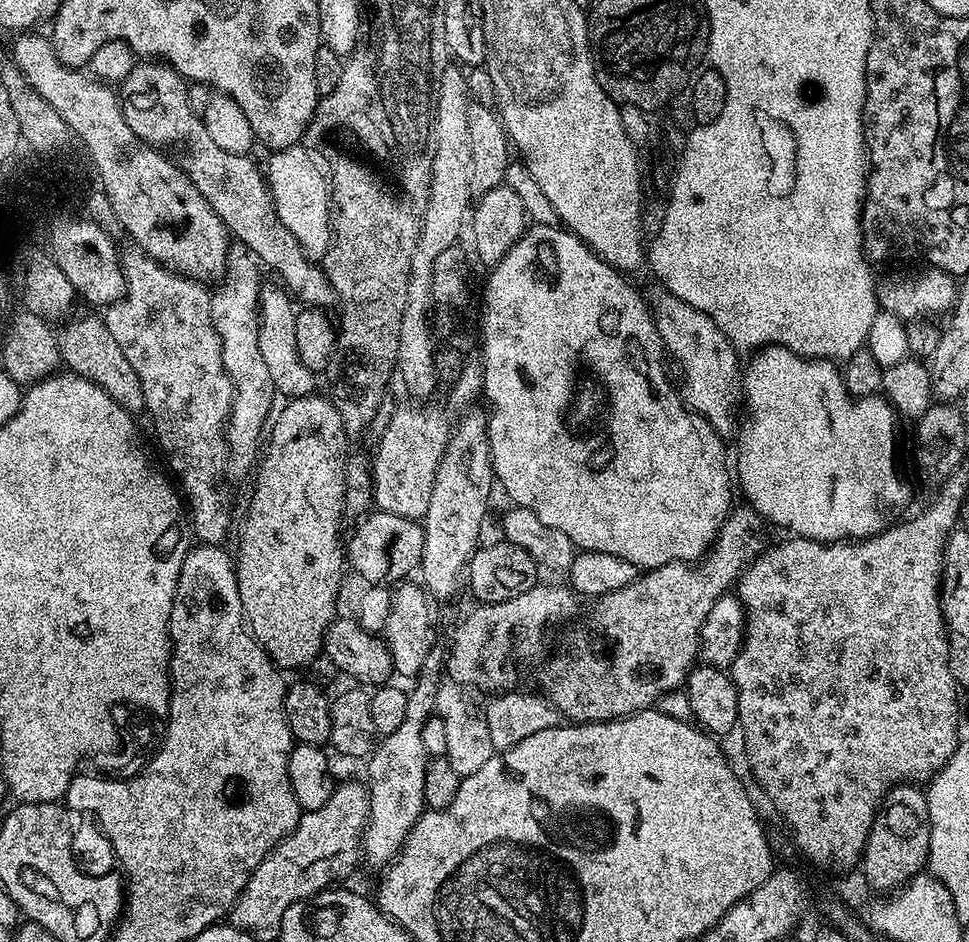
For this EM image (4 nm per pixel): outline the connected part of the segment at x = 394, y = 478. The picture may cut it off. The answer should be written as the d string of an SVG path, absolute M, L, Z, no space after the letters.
M424 402L419 406L421 408L400 408L392 417L388 420L388 425L384 428L384 433L380 436L380 445L376 448L376 461L371 461L370 467L372 470L372 498L375 507L382 512L389 512L390 514L400 515L404 519L410 519L413 521L423 521L424 516L427 514L427 507L430 504L431 490L434 488L435 472L438 470L439 463L442 462L443 452L447 448L448 440L452 436L454 427L453 417L448 417L448 412L440 404L432 404L433 402Z

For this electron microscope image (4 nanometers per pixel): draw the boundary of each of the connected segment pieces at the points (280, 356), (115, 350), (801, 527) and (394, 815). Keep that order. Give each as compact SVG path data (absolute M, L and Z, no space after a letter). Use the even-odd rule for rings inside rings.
M265 283L260 289L260 325L258 326L258 350L262 350L262 359L266 361L266 367L270 370L272 387L277 393L285 392L285 397L311 396L317 377L306 366L302 366L302 360L298 358L298 341L294 334L296 314L298 308L293 297L279 283Z
M97 315L80 316L77 320L71 320L69 319L63 325L65 328L59 329L58 332L63 367L71 375L84 376L102 390L106 390L106 394L110 394L110 398L114 398L114 402L118 402L118 406L122 406L127 412L143 413L145 406L142 382L138 382L138 374L134 374L134 366L130 366L126 354L122 354L122 346L118 346L118 341L114 339L114 334L110 334L103 319Z
M769 344L757 351L756 356L748 364L748 369L746 367L742 372L742 408L748 411L748 417L745 420L741 419L738 424L738 431L735 433L734 439L736 438L736 458L734 454L734 480L738 485L738 492L745 496L747 507L753 508L758 515L765 520L769 525L777 524L778 527L784 528L788 527L793 537L803 538L806 540L818 540L821 542L844 542L849 538L867 538L870 536L876 536L880 532L883 532L885 528L889 527L890 519L884 512L888 512L891 508L904 508L908 504L908 484L906 481L900 477L900 472L896 469L896 420L898 421L898 413L891 404L888 403L887 399L880 394L871 394L868 396L852 396L848 392L847 386L844 384L844 377L842 375L841 369L837 367L835 363L831 360L826 360L823 358L809 358L807 356L800 356L797 352L790 351L789 348L782 348L779 344Z
M435 641L429 650L422 669L416 674L416 684L410 690L406 706L406 718L394 734L383 737L367 757L368 780L366 787L370 798L368 827L364 829L362 852L379 866L387 866L395 861L403 849L408 833L412 831L417 820L425 815L424 771L430 757L422 746L420 728L433 711L435 694L444 681L444 673L450 657L447 643ZM443 674L443 675L442 675ZM408 735L408 736L407 736Z

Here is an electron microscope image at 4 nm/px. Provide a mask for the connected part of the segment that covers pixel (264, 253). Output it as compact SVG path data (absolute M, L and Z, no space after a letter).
M185 78L180 81L180 92L130 92L130 94L128 94L128 83L122 80L118 88L118 95L121 99L126 124L130 126L131 132L137 136L138 140L156 148L186 144L182 150L182 158L180 157L180 165L184 173L194 182L194 186L198 187L198 192L206 198L206 202L218 214L229 233L239 243L246 245L265 267L270 266L280 276L279 281L285 289L297 301L302 300L301 303L307 307L330 308L330 305L332 307L335 305L336 292L330 286L323 269L315 261L308 259L300 242L296 240L296 236L280 221L277 221L272 193L261 167L259 170L249 155L230 155L220 150L219 146L210 140L203 119L197 111L195 114L192 108L190 88Z

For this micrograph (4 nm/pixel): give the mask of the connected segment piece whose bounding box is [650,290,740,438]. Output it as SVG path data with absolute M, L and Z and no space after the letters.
M666 290L651 297L653 320L663 340L667 355L680 366L684 378L681 399L692 411L699 413L721 437L729 437L736 428L734 408L739 405L740 365L738 350L719 330L712 316L696 310L689 303Z

